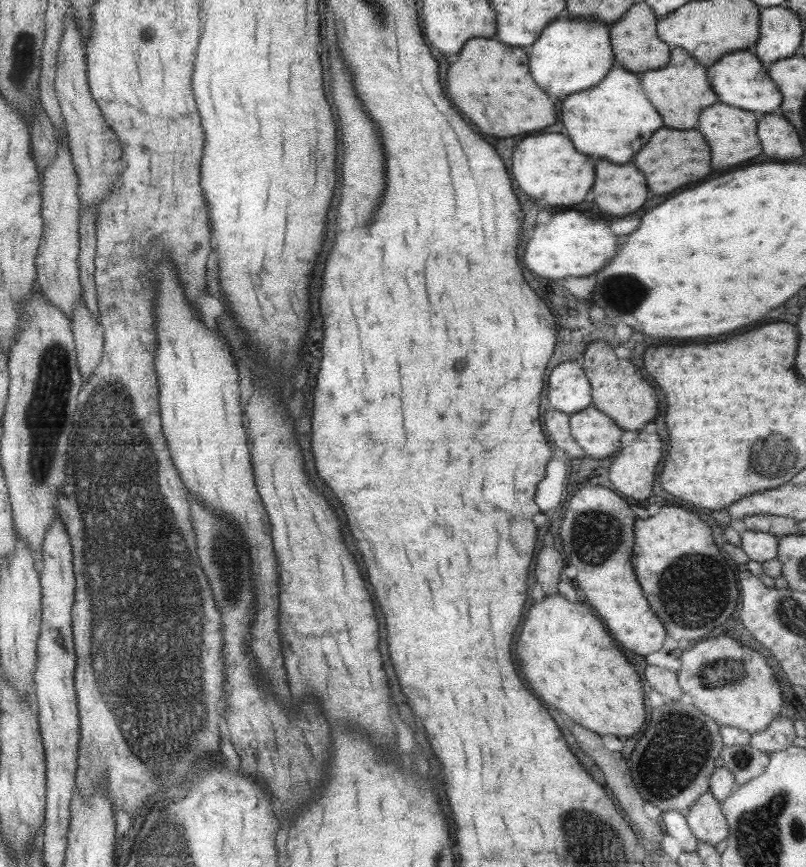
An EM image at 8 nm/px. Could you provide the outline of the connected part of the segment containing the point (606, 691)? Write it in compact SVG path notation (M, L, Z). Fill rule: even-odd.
M552 594L552 596L546 596L542 602L534 602L530 612L528 612L528 618L524 620L524 626L522 626L522 632L520 632L520 640L518 640L518 646L516 646L516 654L518 654L518 660L520 660L520 670L526 678L526 682L530 684L530 688L548 704L554 704L556 708L560 708L562 712L566 712L572 720L576 720L578 724L582 724L584 728L588 730L594 730L598 734L614 734L614 736L632 736L636 734L644 722L646 722L646 706L644 706L644 686L642 686L642 680L636 672L636 666L628 662L628 658L622 654L622 650L616 646L616 642L612 640L612 636L606 632L606 626L602 624L602 620L598 616L594 616L594 610L588 602L570 602L566 600L566 596L562 594Z

